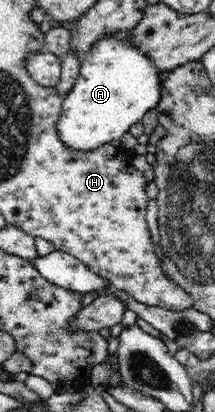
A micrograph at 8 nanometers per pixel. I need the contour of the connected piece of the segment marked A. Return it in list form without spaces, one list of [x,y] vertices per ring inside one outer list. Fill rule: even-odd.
[[[128,32],[105,36],[81,56],[78,79],[62,100],[58,122],[54,124],[66,148],[86,152],[118,140],[158,104],[161,73],[154,68],[150,57],[130,45],[128,38]]]

